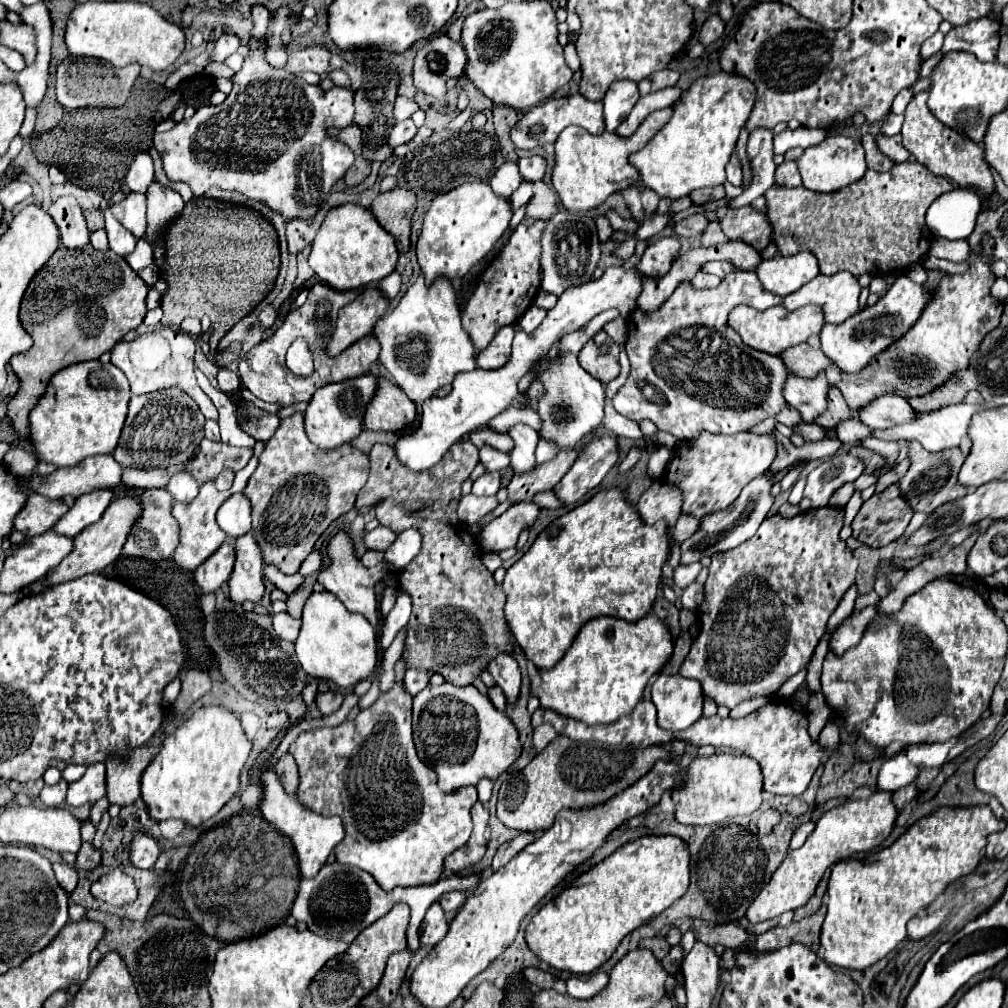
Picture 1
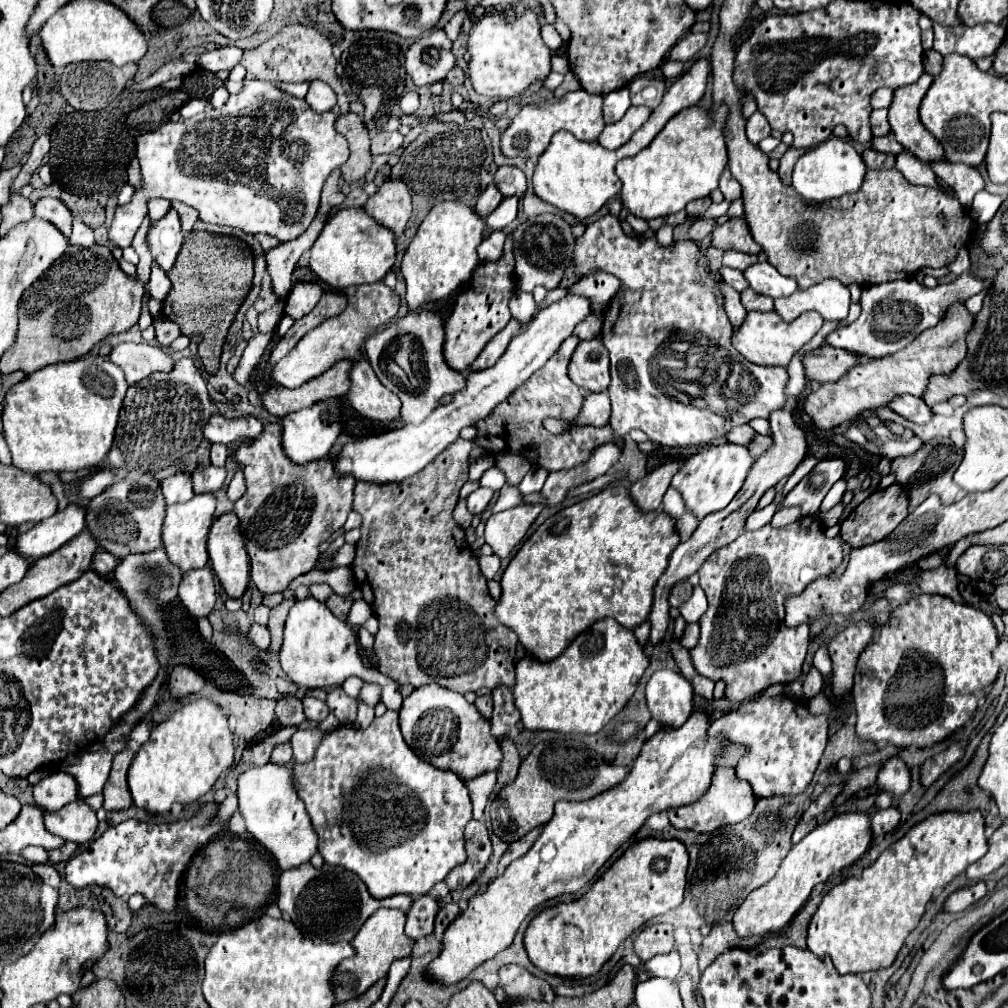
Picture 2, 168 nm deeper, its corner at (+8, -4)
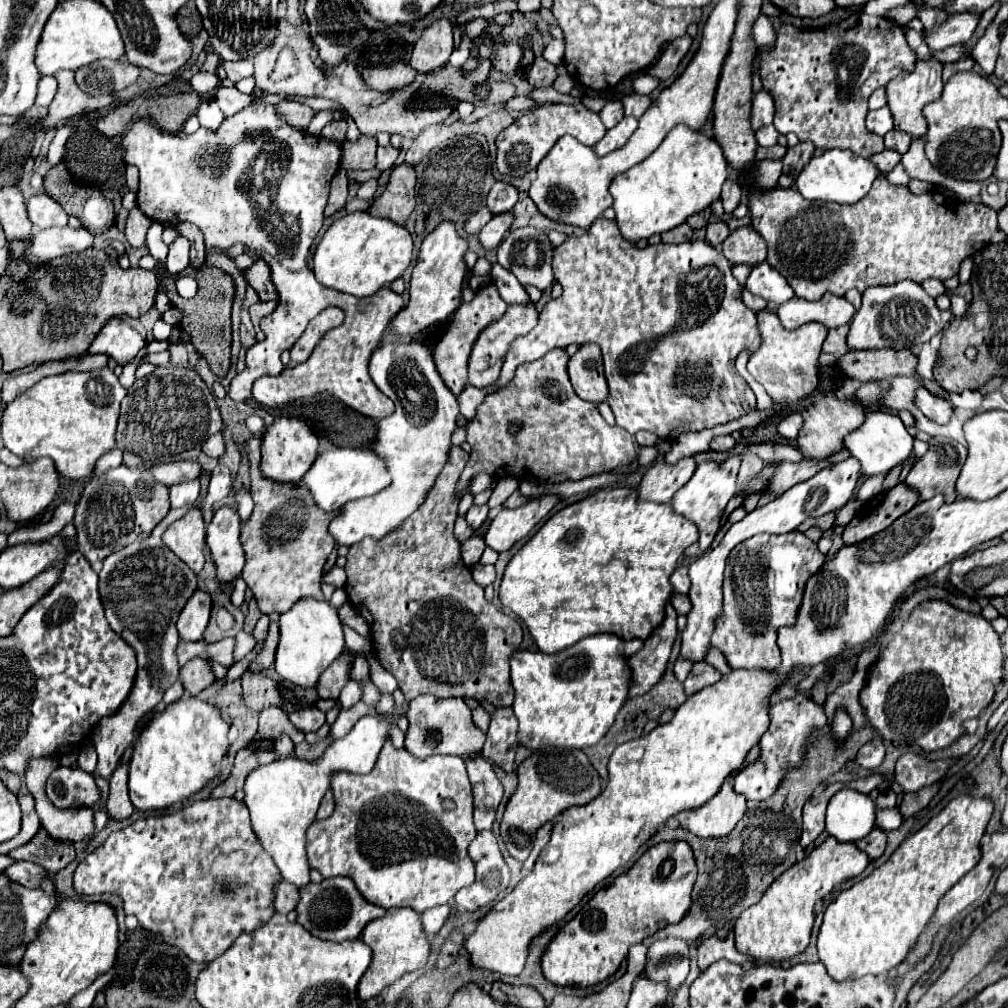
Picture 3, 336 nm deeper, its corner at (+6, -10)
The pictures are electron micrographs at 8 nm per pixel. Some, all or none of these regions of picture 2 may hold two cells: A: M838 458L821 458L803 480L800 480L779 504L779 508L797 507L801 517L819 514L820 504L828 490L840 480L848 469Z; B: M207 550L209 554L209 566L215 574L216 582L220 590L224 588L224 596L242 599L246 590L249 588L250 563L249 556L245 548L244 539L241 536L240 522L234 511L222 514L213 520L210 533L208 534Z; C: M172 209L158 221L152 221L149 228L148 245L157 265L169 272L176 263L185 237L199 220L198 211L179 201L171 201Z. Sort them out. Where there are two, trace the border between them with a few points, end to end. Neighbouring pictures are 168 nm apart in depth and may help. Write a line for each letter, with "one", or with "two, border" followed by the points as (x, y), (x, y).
A: one
B: one
C: two, border (172, 208), (178, 215), (181, 229), (186, 235)

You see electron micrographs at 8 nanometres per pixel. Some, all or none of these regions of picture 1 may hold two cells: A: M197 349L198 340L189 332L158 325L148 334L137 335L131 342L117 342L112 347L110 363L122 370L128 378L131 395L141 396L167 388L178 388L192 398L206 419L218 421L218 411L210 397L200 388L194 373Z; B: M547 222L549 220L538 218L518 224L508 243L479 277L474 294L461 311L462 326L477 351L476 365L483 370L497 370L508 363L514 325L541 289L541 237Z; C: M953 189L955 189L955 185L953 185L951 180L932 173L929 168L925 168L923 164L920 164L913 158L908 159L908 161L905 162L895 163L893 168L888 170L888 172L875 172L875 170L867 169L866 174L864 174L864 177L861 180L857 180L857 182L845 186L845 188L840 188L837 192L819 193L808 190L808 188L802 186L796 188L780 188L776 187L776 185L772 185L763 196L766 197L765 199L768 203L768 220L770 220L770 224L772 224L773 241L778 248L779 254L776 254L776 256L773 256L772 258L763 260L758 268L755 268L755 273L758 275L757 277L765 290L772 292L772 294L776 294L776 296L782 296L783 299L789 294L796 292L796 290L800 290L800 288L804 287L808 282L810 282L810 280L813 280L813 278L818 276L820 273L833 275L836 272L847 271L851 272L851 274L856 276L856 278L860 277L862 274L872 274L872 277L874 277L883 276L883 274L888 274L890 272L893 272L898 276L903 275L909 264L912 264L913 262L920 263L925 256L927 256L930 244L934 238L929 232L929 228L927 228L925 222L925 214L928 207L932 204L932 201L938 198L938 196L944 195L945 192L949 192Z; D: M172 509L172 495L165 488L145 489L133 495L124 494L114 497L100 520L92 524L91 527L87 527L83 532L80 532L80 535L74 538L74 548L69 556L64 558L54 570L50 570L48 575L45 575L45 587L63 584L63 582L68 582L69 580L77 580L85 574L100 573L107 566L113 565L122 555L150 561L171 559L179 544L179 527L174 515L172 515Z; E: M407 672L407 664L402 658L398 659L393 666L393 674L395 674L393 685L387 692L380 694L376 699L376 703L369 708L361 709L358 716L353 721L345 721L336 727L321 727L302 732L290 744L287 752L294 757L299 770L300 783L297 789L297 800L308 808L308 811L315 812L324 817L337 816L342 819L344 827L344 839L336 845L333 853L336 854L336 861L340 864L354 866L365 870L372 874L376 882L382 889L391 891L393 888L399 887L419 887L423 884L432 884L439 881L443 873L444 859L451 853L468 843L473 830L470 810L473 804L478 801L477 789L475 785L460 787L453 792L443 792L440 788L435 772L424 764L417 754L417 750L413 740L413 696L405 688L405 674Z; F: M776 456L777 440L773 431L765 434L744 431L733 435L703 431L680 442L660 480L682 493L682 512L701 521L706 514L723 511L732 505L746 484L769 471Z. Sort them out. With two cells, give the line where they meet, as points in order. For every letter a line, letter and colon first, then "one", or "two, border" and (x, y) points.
A: one
B: two, border (513, 325), (503, 326), (482, 350), (477, 351)
C: two, border (779, 254), (793, 255), (798, 251), (809, 250), (817, 259), (820, 272)
D: two, border (136, 493), (136, 500), (140, 504), (141, 512), (124, 541), (122, 554)
E: one
F: one

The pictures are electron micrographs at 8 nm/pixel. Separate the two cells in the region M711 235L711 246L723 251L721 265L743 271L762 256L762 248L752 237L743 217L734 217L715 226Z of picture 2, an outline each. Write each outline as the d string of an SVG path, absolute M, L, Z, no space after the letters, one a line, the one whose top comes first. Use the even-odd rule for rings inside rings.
M734 217L715 226L711 235L711 246L717 250L762 256L762 248L752 237L748 223L743 217Z
M738 251L723 252L721 265L735 268L736 270L746 270L749 266L756 264L761 256L746 254Z

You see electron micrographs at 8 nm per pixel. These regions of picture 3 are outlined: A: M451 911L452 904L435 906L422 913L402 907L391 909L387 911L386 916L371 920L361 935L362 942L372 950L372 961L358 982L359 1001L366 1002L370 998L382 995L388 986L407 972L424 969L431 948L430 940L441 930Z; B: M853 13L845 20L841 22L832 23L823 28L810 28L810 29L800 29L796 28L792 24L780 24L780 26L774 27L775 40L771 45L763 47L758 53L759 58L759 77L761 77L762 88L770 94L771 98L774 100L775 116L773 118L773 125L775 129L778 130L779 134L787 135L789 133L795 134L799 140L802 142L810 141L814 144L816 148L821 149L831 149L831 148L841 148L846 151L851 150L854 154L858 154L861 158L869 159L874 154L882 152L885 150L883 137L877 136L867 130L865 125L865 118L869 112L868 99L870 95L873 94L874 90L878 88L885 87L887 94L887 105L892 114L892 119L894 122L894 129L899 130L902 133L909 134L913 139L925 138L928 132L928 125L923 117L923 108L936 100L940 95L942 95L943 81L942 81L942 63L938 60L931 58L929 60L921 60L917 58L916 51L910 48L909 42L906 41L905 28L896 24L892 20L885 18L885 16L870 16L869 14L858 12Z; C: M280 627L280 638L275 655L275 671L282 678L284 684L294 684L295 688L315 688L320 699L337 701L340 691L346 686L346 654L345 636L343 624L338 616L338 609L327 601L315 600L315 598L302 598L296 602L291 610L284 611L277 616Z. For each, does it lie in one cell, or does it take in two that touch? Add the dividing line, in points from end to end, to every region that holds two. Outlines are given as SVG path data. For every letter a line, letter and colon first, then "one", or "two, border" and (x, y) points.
A: two, border (421, 913), (419, 917), (422, 932), (429, 940)
B: two, border (919, 59), (912, 72), (900, 73), (884, 86)
C: two, border (342, 654), (320, 676), (315, 687)

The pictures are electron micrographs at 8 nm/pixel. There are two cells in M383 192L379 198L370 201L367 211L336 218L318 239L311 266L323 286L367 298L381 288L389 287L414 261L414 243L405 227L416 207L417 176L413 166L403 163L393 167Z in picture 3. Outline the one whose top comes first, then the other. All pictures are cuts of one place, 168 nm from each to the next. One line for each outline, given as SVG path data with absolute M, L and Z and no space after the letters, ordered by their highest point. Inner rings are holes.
M403 163L393 167L383 192L370 201L367 212L405 226L416 207L417 176L413 166Z
M356 211L336 218L324 236L318 239L311 262L316 279L331 290L357 298L370 297L381 288L389 287L414 261L414 243L406 229L405 226L378 218L367 211Z

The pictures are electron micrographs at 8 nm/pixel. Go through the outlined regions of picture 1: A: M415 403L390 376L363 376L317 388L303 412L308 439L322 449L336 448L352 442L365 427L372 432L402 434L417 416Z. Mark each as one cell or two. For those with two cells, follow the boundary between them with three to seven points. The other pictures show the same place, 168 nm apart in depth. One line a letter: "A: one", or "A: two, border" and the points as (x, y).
A: two, border (379, 377), (373, 397), (365, 407), (362, 419), (363, 426)

